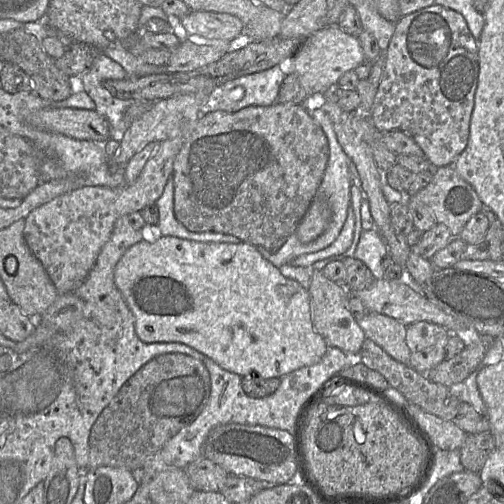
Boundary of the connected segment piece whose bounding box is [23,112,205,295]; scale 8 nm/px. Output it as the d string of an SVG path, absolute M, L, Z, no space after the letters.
M201 112L199 115L187 116L186 121L171 138L159 143L155 154L147 161L134 183L125 184L118 188L83 186L41 205L25 218L23 235L26 243L34 256L43 265L59 295L73 292L84 281L93 268L102 248L109 240L114 225L120 217L132 212L140 212L143 208L155 203L160 198L166 183L172 178L177 155L192 134L198 119L203 113L205 112Z

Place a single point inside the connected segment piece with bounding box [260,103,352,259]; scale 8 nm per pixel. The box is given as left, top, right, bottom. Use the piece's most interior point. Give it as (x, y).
(335, 186)

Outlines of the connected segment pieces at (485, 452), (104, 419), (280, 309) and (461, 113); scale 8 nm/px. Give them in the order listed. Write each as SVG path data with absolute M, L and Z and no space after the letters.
M490 432L467 435L460 450L464 471L479 473L495 449L495 439Z
M165 353L151 359L123 384L95 421L89 437L89 464L86 470L104 466L131 472L141 469L149 457L161 450L203 411L210 390L210 375L203 362L182 353Z
M162 236L154 242L144 240L131 246L120 258L114 271L114 281L134 315L135 331L140 340L145 343L186 344L215 361L223 369L236 373L242 378L247 376L263 379L281 378L297 369L319 362L329 348L324 338L313 327L309 291L298 282L284 277L278 268L261 255L256 246L247 242L236 244L198 242L174 236Z
M433 4L402 16L395 23L387 48L384 75L377 87L369 119L382 133L396 130L409 135L433 168L452 165L468 143L478 74L477 42L460 13Z

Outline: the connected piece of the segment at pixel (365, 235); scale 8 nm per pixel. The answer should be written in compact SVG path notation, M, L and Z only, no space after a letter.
M377 229L362 231L354 257L369 268L375 280L384 278L383 260L388 255L387 243Z

